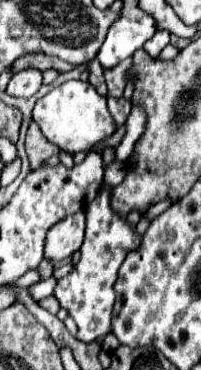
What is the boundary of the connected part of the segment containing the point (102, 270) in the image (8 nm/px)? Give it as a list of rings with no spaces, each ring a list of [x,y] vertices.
[[[103,185],[97,199],[93,199],[85,209],[85,241],[81,245],[81,259],[75,269],[61,277],[55,287],[55,297],[59,299],[61,307],[69,311],[75,319],[79,333],[77,339],[89,341],[103,341],[103,337],[111,331],[111,309],[115,301],[113,283],[117,279],[117,271],[125,259],[125,255],[139,247],[137,233],[127,225],[123,217],[111,211],[109,207],[109,185]]]

